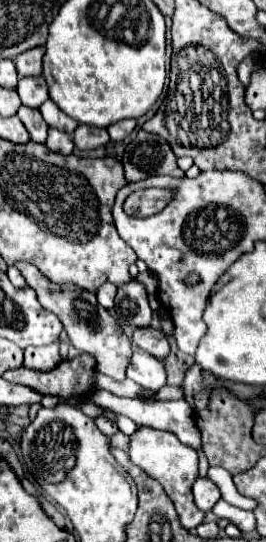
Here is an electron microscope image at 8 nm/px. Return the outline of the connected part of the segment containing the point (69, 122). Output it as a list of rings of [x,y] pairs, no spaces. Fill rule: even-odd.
[[[50,99],[40,105],[40,113],[42,113],[44,121],[46,121],[50,127],[54,127],[54,129],[58,129],[58,131],[64,131],[64,133],[68,133],[68,135],[72,135],[74,129],[78,127],[78,121],[74,121],[72,117],[68,117],[68,115],[66,115],[62,109],[58,109],[56,103],[52,103]]]

